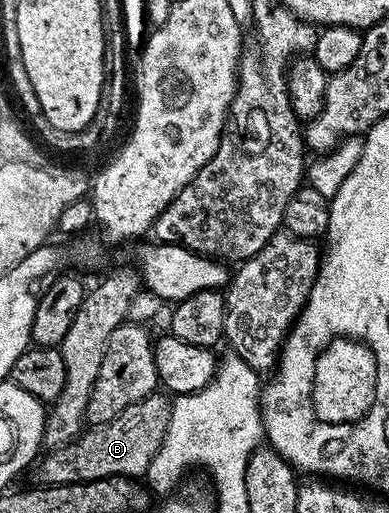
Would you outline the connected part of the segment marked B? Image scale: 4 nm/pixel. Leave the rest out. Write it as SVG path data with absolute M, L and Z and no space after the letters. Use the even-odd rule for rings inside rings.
M166 394L146 395L141 401L129 405L108 423L100 423L84 430L73 442L64 447L48 450L38 464L39 475L47 485L73 485L114 475L143 477L150 462L156 457L169 429L172 400Z

